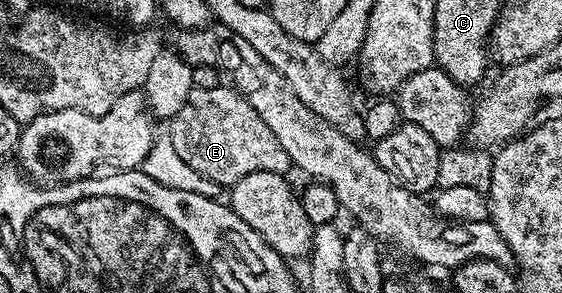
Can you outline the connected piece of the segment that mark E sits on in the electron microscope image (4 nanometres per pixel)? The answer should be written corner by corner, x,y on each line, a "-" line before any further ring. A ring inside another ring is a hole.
220,84
217,88
189,92
185,108
169,119
173,148
177,148
181,160
185,160
189,168
201,172
201,176
209,176
209,180
221,188
234,186
237,180
249,176
249,172
268,170
286,175
292,164
285,148
281,148
277,136
273,136
265,120
261,120
246,97
238,89
228,86

